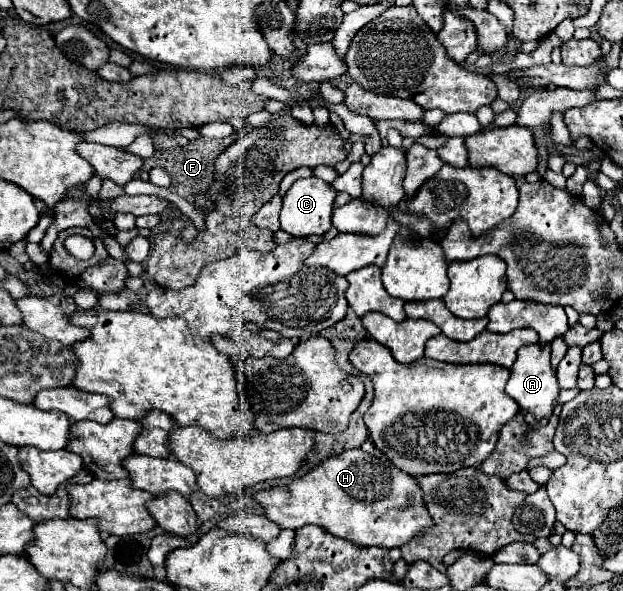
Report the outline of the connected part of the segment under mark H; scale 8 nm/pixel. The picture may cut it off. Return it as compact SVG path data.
M362 449L332 455L286 485L258 491L254 499L264 507L266 519L274 521L280 529L318 525L356 547L402 547L432 523L416 479L394 467L388 459L378 459Z

